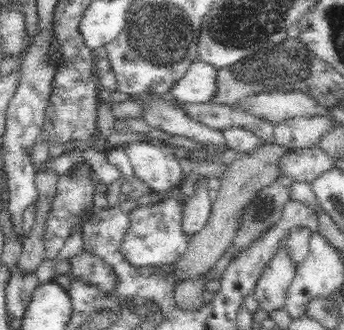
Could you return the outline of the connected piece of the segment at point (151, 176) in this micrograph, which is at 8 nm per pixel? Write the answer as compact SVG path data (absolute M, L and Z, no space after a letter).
M135 142L127 146L126 153L130 158L134 176L144 182L150 188L150 191L155 190L156 193L157 191L166 191L182 181L179 159L170 148L157 142Z

